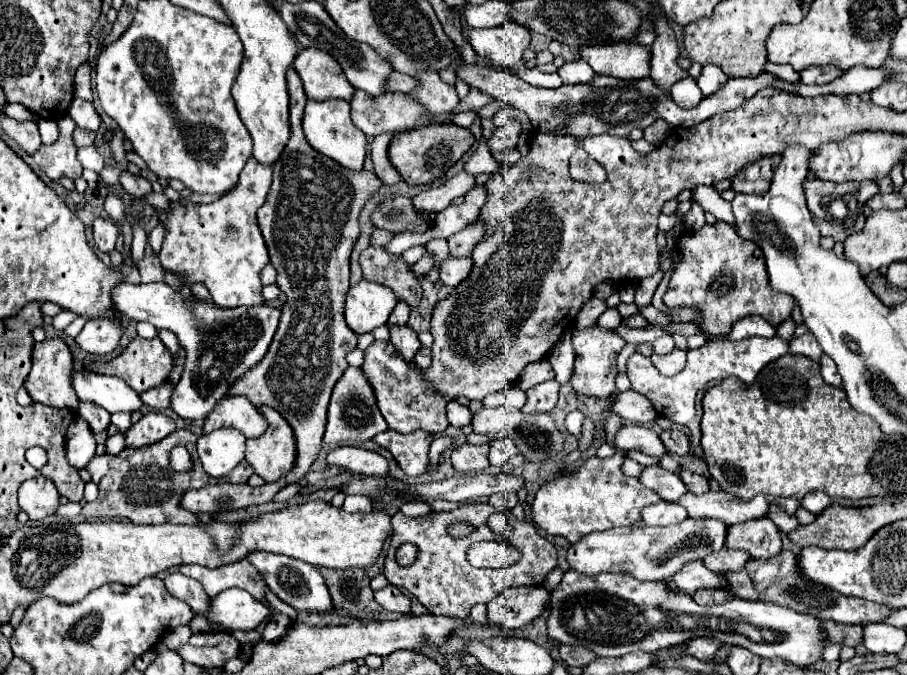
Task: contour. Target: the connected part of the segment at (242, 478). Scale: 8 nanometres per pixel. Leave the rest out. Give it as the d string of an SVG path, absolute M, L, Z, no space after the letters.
M242 460L228 476L226 476L226 480L228 482L236 482L236 484L242 484L242 482L246 482L250 478L250 464L246 462L246 460Z

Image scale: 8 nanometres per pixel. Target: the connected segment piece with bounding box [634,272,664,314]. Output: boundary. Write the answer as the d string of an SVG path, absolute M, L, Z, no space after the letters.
M656 272L654 276L650 276L646 280L634 282L634 288L636 288L636 300L634 300L634 304L638 306L636 314L640 314L640 310L652 302L652 296L654 296L654 292L656 292L662 276L664 276L664 272Z

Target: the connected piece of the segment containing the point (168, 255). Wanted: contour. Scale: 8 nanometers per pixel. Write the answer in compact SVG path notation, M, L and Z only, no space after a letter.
M250 158L240 174L238 184L210 204L178 204L170 202L168 210L156 210L158 220L166 228L162 250L158 252L166 272L182 276L184 288L204 284L216 304L224 308L262 304L260 272L270 262L266 242L256 222L256 210L264 204L272 184L272 168L256 164Z

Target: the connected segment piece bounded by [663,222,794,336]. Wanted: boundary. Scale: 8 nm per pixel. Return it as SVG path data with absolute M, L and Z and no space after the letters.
M716 222L714 226L706 224L696 232L684 232L678 238L676 248L682 254L682 262L676 266L676 270L670 278L668 292L664 294L663 302L669 309L688 306L688 308L702 310L702 330L704 332L716 334L716 336L728 334L736 320L740 320L744 316L752 316L752 314L762 316L772 326L778 326L790 318L790 312L794 308L794 298L790 294L772 290L760 248L750 240L740 240L740 236L736 236L736 230L730 224Z

